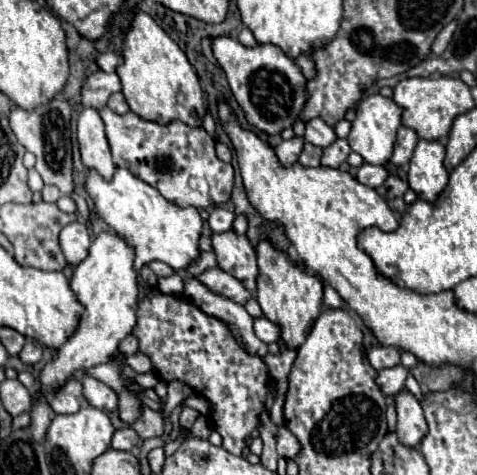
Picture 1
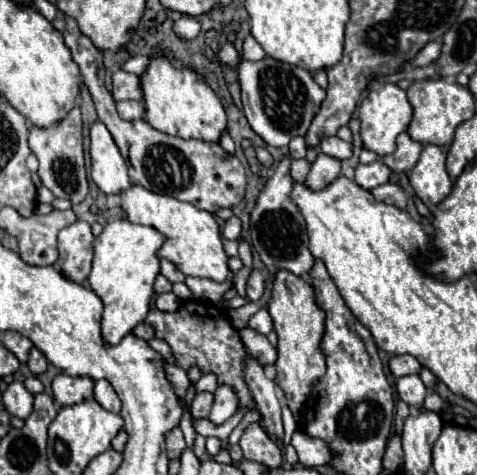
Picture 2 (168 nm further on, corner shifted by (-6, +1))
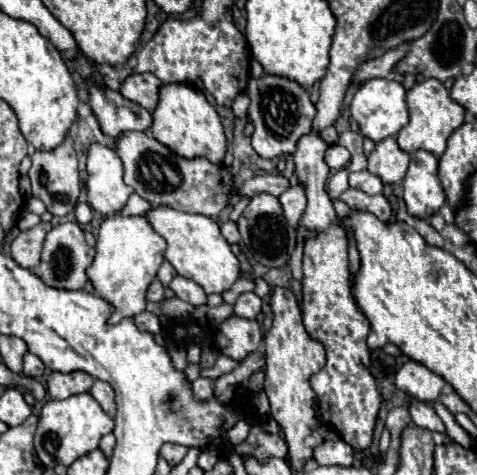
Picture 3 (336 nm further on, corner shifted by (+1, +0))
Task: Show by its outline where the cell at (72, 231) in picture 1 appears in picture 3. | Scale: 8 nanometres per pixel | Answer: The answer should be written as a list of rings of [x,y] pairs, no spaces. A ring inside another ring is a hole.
[[[58,223],[50,229],[50,233],[44,239],[42,247],[42,259],[38,269],[34,269],[36,277],[40,277],[48,287],[54,289],[82,289],[88,283],[86,269],[92,265],[96,251],[86,245],[84,231],[78,223]]]

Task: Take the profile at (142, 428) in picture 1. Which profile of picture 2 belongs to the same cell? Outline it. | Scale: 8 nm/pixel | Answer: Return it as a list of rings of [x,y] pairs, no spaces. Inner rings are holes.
[[[177,426],[175,430],[169,430],[169,432],[165,434],[165,442],[167,442],[167,456],[169,456],[169,458],[181,456],[181,452],[183,452],[183,448],[185,448],[185,440],[183,440],[183,432],[181,432],[179,426]]]

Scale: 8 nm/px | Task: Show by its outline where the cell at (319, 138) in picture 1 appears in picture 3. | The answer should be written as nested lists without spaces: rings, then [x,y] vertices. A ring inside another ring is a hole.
[[[330,145],[326,151],[326,163],[330,165],[330,169],[344,169],[350,161],[350,153],[348,149],[344,149],[342,145]]]

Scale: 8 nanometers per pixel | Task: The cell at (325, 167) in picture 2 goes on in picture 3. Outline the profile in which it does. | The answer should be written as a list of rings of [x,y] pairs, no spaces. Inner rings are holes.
[[[296,185],[288,191],[284,191],[284,195],[280,195],[278,199],[280,199],[280,205],[282,205],[284,217],[288,219],[288,225],[296,229],[304,209],[306,209],[306,191],[304,191],[304,187]]]

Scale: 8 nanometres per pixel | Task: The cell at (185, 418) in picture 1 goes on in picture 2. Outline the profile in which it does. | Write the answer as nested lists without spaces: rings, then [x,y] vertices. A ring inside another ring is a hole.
[[[201,392],[201,394],[195,394],[193,402],[191,402],[191,416],[197,420],[197,418],[207,418],[209,416],[209,410],[211,410],[211,404],[213,404],[213,394],[211,392]]]

